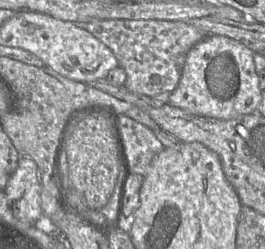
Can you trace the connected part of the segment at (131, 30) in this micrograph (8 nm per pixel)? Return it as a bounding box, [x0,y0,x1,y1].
[75,19,208,97]

